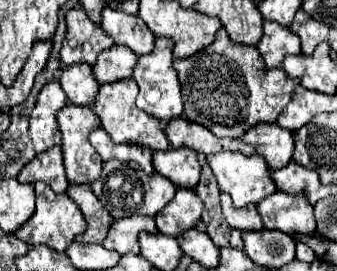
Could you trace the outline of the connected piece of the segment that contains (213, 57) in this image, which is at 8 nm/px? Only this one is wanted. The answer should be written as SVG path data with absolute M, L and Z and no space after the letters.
M224 28L216 32L216 40L204 50L190 58L174 60L174 70L182 84L182 116L206 126L218 138L242 138L258 122L276 122L300 82L286 76L282 68L268 70L256 46L232 44Z

